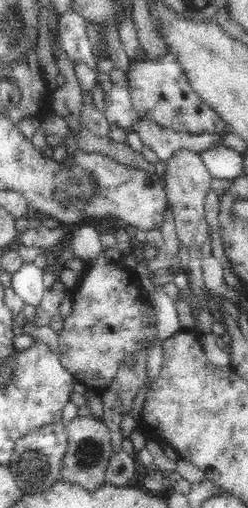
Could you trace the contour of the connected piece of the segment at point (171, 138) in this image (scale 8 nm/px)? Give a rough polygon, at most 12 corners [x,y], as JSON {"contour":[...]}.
{"contour":[[140,117],[141,142],[167,161],[181,149],[221,146],[220,134],[177,132]]}

